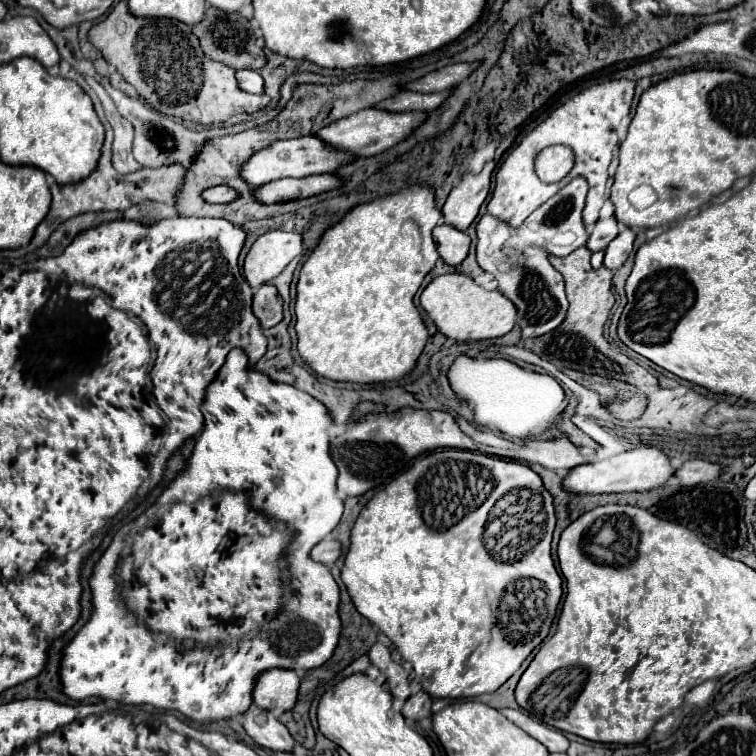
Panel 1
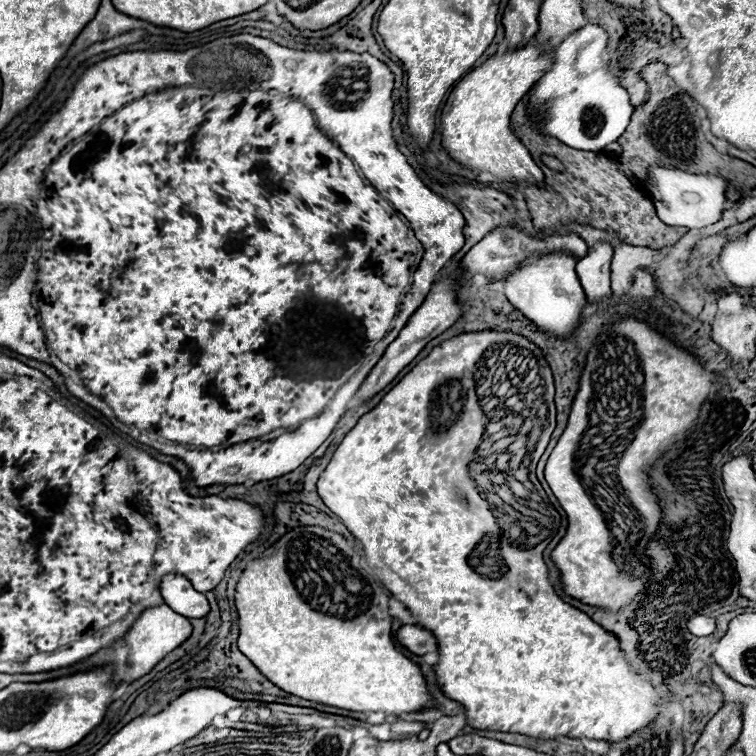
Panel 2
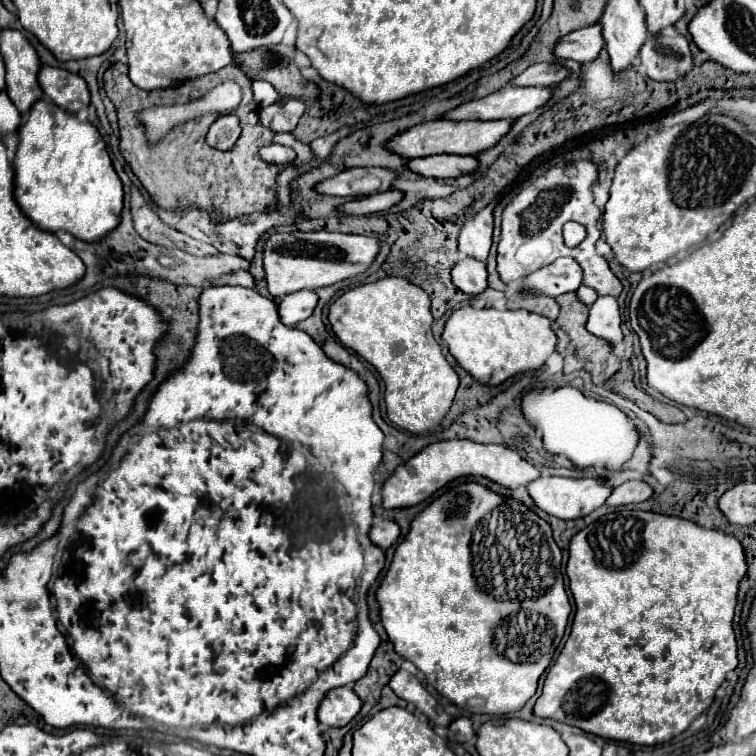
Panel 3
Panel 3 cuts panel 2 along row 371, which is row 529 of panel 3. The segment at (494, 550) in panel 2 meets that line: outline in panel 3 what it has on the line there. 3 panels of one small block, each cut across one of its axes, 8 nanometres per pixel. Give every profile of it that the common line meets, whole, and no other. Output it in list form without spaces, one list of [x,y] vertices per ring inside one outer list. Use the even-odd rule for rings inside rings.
[[[454,484],[440,498],[436,498],[418,518],[414,518],[408,536],[394,552],[390,570],[384,576],[384,580],[376,592],[376,598],[382,608],[380,616],[382,616],[384,630],[390,636],[394,650],[402,658],[410,660],[420,672],[424,672],[428,684],[432,684],[438,694],[442,694],[456,706],[460,706],[460,708],[470,706],[472,714],[480,712],[480,714],[490,714],[490,716],[518,712],[536,694],[538,680],[544,674],[544,670],[550,666],[554,650],[558,648],[558,644],[564,638],[564,632],[568,626],[568,616],[572,612],[568,594],[564,590],[564,580],[560,574],[560,562],[562,562],[562,552],[552,538],[550,526],[540,516],[536,516],[532,510],[528,510],[524,504],[520,504],[514,498],[504,498],[500,494],[494,494],[480,484]],[[476,700],[486,700],[486,702],[484,702],[484,706],[478,706]]]

